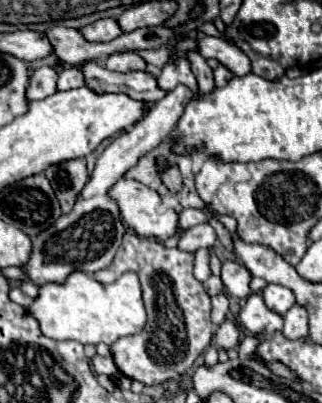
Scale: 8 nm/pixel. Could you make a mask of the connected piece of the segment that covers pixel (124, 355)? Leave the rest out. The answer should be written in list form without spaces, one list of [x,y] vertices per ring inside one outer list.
[[[127,229],[113,263],[107,269],[93,273],[99,283],[113,283],[125,271],[133,271],[139,277],[147,323],[137,335],[121,337],[111,345],[115,365],[129,379],[137,379],[145,385],[177,379],[187,373],[197,357],[209,347],[213,337],[211,301],[203,283],[193,275],[193,261],[193,253],[177,247],[169,249],[159,239],[139,237],[135,231]]]

